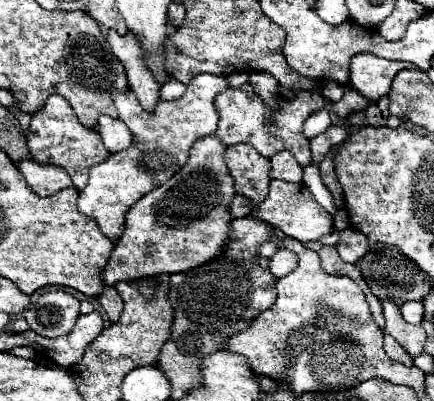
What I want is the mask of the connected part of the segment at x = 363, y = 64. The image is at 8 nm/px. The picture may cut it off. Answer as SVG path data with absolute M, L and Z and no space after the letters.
M358 54L350 64L350 84L370 102L386 96L390 92L390 84L394 76L402 68L410 68L408 62L392 62L372 54Z

